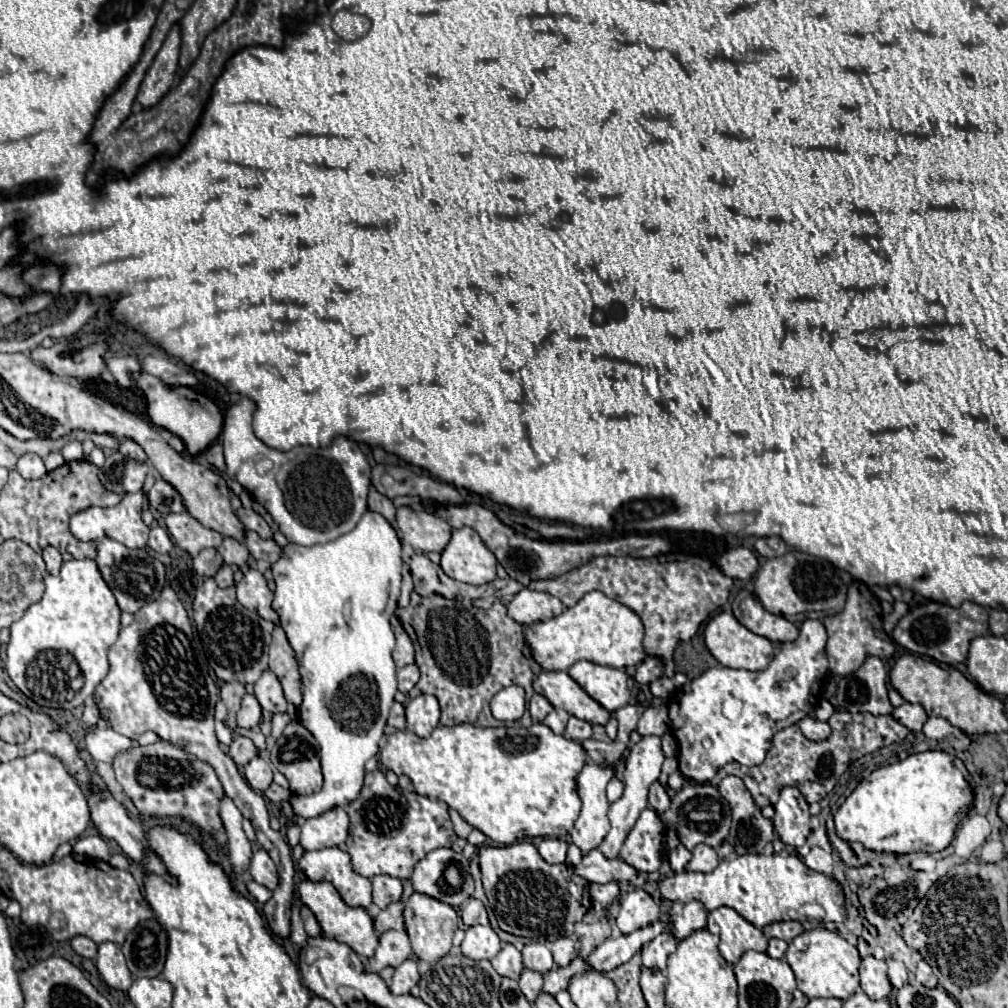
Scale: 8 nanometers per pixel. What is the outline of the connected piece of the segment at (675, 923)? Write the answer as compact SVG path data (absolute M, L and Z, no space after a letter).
M700 901L684 903L678 913L670 917L670 931L676 939L688 937L692 931L706 927L706 915L708 911L702 907Z

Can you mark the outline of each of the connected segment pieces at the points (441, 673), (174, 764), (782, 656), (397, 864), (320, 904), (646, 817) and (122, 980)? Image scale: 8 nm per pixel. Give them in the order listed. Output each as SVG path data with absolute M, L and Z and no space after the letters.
M412 593L410 605L406 609L398 607L396 615L414 643L416 665L422 673L410 697L420 693L434 695L442 709L442 725L470 723L478 727L498 727L500 721L492 717L488 703L500 689L522 685L526 701L534 695L532 683L542 667L530 655L524 627L506 615L500 599L486 611L476 607L468 609L442 595L420 597Z
M156 741L154 745L136 745L114 757L116 779L134 801L142 815L154 817L180 817L194 827L210 833L220 845L220 853L228 853L228 837L220 819L220 801L226 797L222 783L210 763L202 763L196 755L182 751L166 741Z
M806 619L800 627L800 637L792 643L784 643L780 653L762 671L742 671L718 665L704 671L690 683L690 691L680 689L670 707L672 733L678 739L680 755L678 765L684 775L698 783L708 783L720 767L737 762L743 766L757 766L764 761L768 749L772 747L772 737L778 727L794 725L804 719L822 699L822 687L828 677L828 657L826 657L826 629L816 619Z
M380 769L366 775L360 795L346 805L350 817L350 833L346 839L348 853L352 857L352 867L362 877L390 875L398 879L408 879L414 865L430 851L438 847L450 847L456 833L448 817L448 807L444 803L420 797L412 791L408 795L390 785Z
M306 879L298 885L298 895L300 895L300 901L314 911L324 937L330 937L330 939L350 945L360 957L370 959L370 955L374 955L374 951L378 947L378 935L374 929L374 919L370 917L370 913L364 907L348 907L342 901L342 897L338 895L338 891L334 889L334 885L328 881L314 883L314 881Z
M644 809L638 817L636 825L628 833L620 857L636 867L640 873L658 871L662 865L662 841L664 841L664 827L654 809Z
M100 943L98 945L98 957L96 957L96 965L100 975L104 977L104 981L120 991L126 991L132 983L130 971L126 967L124 955L120 951L120 947L116 943Z

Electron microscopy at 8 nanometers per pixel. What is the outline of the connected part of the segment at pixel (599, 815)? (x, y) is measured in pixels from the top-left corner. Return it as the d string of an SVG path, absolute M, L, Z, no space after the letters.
M588 761L576 779L578 795L582 799L582 811L574 823L570 837L572 843L582 851L582 855L596 849L610 831L610 803L606 799L606 785L614 773L614 767L598 767L596 763Z

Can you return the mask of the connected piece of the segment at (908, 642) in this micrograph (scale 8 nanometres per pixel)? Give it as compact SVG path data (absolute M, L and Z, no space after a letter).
M928 601L926 605L916 605L912 607L900 623L892 631L892 639L906 647L912 653L918 655L928 655L934 661L948 663L948 665L960 665L968 657L968 647L974 637L988 635L988 609L974 605L974 603L962 603L958 609Z

